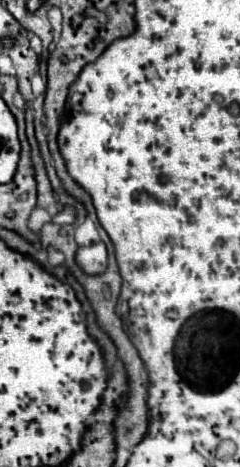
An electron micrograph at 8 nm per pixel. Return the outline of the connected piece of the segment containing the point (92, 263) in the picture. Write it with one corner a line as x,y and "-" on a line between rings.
101,241
87,247
79,247
75,259
77,259
77,265
89,275
97,275
107,269
107,249

